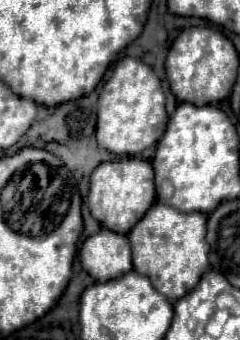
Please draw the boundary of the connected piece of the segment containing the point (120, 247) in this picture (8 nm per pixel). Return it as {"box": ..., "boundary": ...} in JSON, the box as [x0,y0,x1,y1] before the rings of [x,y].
{"box":[80,228,132,280],"boundary":[[[102,228],[84,240],[80,248],[80,262],[94,280],[112,280],[124,276],[132,270],[128,238]]]}

